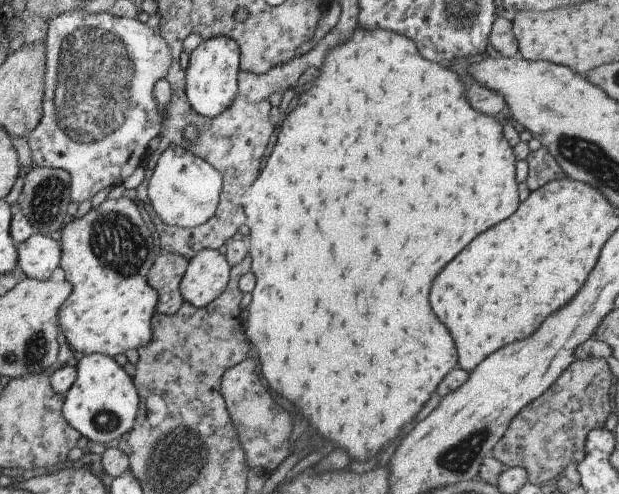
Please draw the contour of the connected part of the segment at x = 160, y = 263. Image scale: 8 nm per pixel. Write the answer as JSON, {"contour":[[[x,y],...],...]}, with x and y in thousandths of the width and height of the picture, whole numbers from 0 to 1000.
{"contour":[[[278,512],[249,524],[237,551],[237,573],[257,589],[252,634],[276,638],[292,621],[296,607],[289,593],[289,571],[302,534],[304,528],[296,518]]]}

